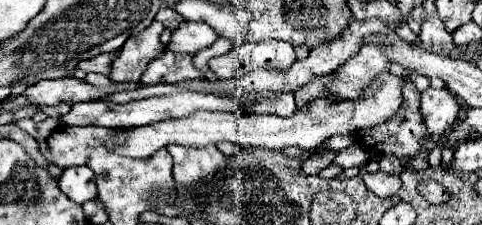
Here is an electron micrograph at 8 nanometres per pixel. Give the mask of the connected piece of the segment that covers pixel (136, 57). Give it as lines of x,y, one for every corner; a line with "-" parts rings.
155,22
147,26
143,32
131,36
123,48
117,52
115,60
111,62
109,80
113,82
139,82
143,68
147,68
149,60
159,56
165,46
159,42
159,34
163,32
163,24

